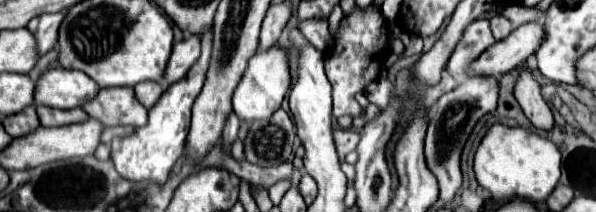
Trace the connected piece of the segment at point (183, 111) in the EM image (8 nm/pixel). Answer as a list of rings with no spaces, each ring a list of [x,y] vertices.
[[[213,28],[205,34],[201,34],[201,56],[197,62],[189,68],[187,78],[171,84],[161,98],[155,102],[153,108],[149,108],[149,120],[143,128],[135,128],[129,136],[117,136],[111,142],[111,160],[117,168],[117,172],[123,178],[129,180],[155,180],[165,182],[171,174],[173,164],[185,154],[185,140],[189,134],[189,122],[191,122],[191,106],[201,92],[201,86],[205,82],[205,72],[209,68],[213,48]]]

